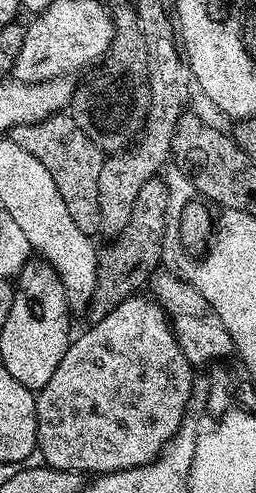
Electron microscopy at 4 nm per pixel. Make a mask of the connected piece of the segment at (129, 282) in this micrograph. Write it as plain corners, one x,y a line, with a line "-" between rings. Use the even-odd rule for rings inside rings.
160,177
150,179
137,192
133,202
132,217
125,230
114,237
105,250
100,251
98,282
95,287
95,299
91,302
89,316
92,321
105,318
113,306
125,298
136,295
150,281
162,261
163,242
167,235
168,188

